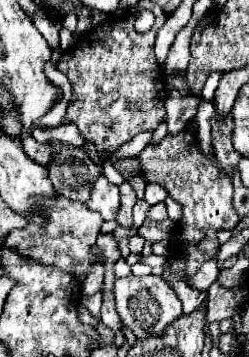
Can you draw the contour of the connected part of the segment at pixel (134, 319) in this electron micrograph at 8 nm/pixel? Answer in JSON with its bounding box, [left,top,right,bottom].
[114,274,182,338]

